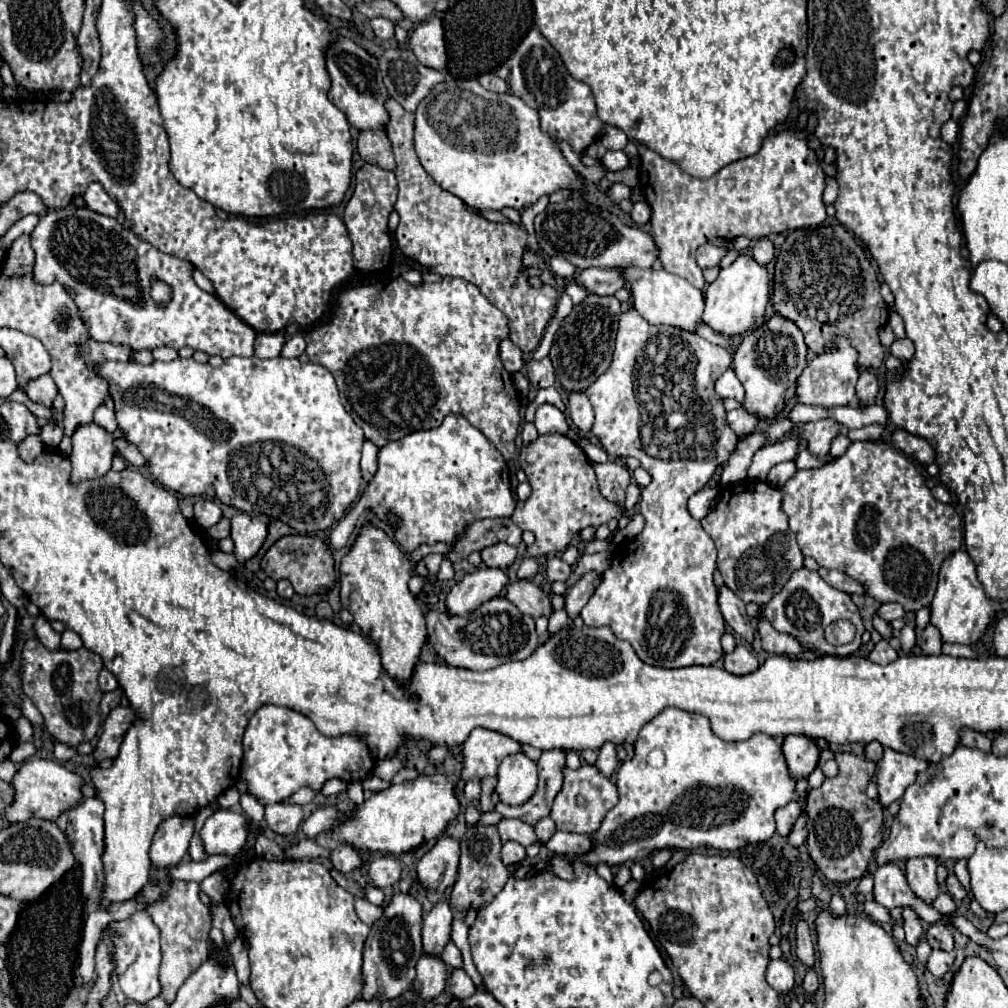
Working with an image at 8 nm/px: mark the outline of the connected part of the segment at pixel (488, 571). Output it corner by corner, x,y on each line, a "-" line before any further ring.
480,568
466,574
446,596
446,612
450,616
466,616
484,602
496,598
508,584
508,576
500,568

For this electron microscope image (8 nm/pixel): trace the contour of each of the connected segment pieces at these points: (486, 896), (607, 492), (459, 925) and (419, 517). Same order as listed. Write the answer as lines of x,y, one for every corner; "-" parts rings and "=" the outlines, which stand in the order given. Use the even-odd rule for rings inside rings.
474,826
468,828
466,834
460,840
460,864
458,864
458,880
452,888
450,894
450,906
456,910
482,910
486,904
490,904
494,900
494,896
504,888
506,880
510,878
508,868
502,864
500,860
500,836
496,826
-
474,884
474,890
470,890
470,886
=
606,462
606,464
594,464
594,472
598,476
600,492
606,500
624,500
630,472
620,462
=
454,918
452,920
452,938
454,938
454,944
460,948
462,952
462,960
464,960
464,970
468,972
468,976
472,978
474,984
482,984
482,978
480,974
476,972
476,966
472,962
472,954
470,954
470,944
468,944
468,926
464,924
464,920
460,918
=
450,414
444,418
442,426
438,426
438,428
412,432
412,434
404,436
404,440
388,442
384,448
380,448
378,472
376,472
374,480
368,484
366,494
356,502
356,506
350,510
350,514
347,514
330,534
330,546
333,549
341,549
346,546
360,514
366,508
372,508
384,522
388,522
386,512
394,512
396,516
400,516
400,522
396,526
396,542
404,550
412,552
420,544
436,544
436,542
452,544
464,532
464,526
470,524
472,520
512,516
516,502
510,494
510,476
508,476
508,466
506,466
502,454
464,416

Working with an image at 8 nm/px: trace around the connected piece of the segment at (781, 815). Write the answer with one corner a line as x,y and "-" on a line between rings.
792,800
792,802
788,802
786,806
782,806
782,808
778,808
776,812
774,812
774,820
776,820
776,832
780,834
780,836
788,836
788,832
792,830
792,824
796,822
796,818
800,816
800,812
802,812
802,802
798,802
798,800

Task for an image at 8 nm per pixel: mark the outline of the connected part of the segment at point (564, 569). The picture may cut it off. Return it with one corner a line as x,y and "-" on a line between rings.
554,556
554,558
548,560
548,566
546,566
546,578
548,578
548,582
556,582
556,580
566,582
570,574
572,574
572,566
566,564
560,556

